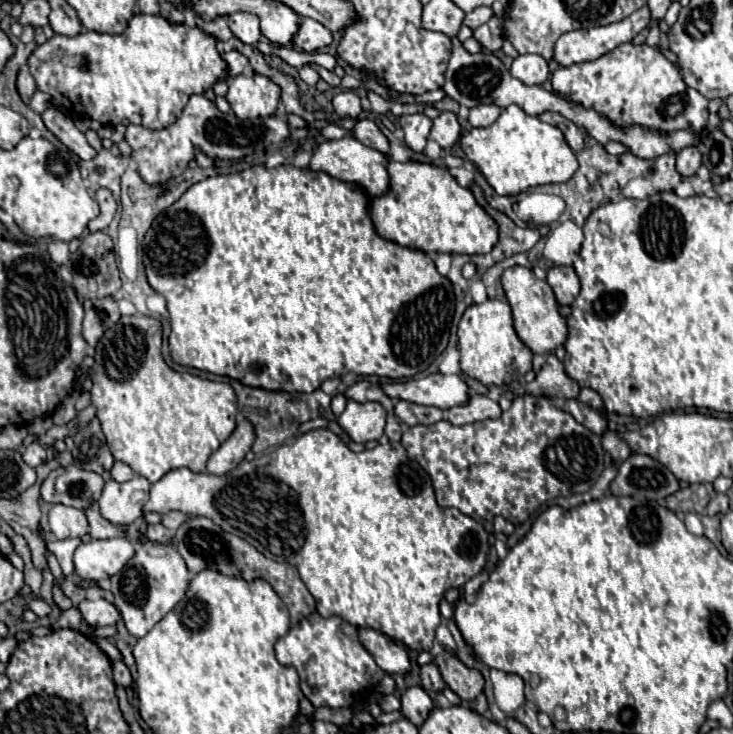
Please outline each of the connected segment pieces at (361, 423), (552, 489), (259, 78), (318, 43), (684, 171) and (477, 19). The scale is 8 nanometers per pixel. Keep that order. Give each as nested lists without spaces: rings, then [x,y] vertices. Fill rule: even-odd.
[[[348,401],[344,413],[338,417],[338,423],[354,443],[366,443],[372,439],[378,441],[384,435],[386,411],[380,403]]]
[[[534,395],[516,397],[512,407],[504,411],[500,419],[486,419],[462,427],[448,421],[410,427],[402,435],[402,445],[410,459],[418,461],[432,477],[438,505],[456,507],[460,513],[466,513],[476,521],[492,521],[496,515],[502,515],[514,525],[520,525],[548,499],[590,491],[604,471],[604,449],[600,437],[576,423],[570,413],[554,407],[546,397]]]
[[[238,75],[230,81],[226,101],[240,119],[274,115],[280,101],[280,87],[264,75]]]
[[[300,17],[300,23],[298,23],[298,33],[294,35],[292,39],[292,45],[300,51],[320,51],[324,47],[328,47],[332,43],[332,33],[320,25],[318,21],[314,19],[308,19],[308,17]]]
[[[686,147],[676,155],[676,169],[682,177],[692,177],[702,165],[702,155],[696,147]]]
[[[476,7],[474,11],[466,13],[464,25],[468,25],[470,29],[476,29],[476,27],[484,25],[490,17],[492,17],[492,9],[490,9],[490,7]]]

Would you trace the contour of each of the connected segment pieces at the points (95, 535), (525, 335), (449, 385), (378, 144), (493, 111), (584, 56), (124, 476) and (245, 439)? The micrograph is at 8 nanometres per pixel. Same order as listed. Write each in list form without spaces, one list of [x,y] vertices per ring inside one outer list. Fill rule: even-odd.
[[[84,509],[88,523],[90,523],[90,537],[92,539],[110,539],[110,537],[124,537],[122,529],[108,523],[98,511],[94,509]]]
[[[514,265],[502,273],[504,295],[512,307],[514,329],[518,337],[532,349],[532,353],[550,353],[566,341],[566,321],[558,313],[558,303],[546,281],[540,281],[532,269]]]
[[[434,373],[424,379],[412,379],[406,383],[390,383],[382,387],[392,399],[404,399],[418,405],[432,405],[438,409],[450,409],[454,405],[466,405],[470,389],[460,375]]]
[[[360,119],[356,125],[354,125],[354,135],[358,141],[362,141],[364,145],[384,153],[384,155],[390,155],[390,141],[388,137],[378,129],[378,125],[372,121],[372,119]]]
[[[478,105],[478,107],[470,109],[468,123],[470,123],[470,127],[488,127],[498,119],[500,113],[502,113],[502,109],[496,105]]]
[[[642,7],[636,13],[632,13],[630,17],[618,21],[618,23],[612,23],[612,25],[606,25],[606,27],[592,27],[592,29],[586,29],[586,31],[584,29],[578,29],[578,31],[564,33],[564,35],[558,37],[558,41],[554,45],[554,61],[560,67],[570,67],[574,63],[594,61],[594,59],[602,57],[604,53],[616,49],[618,45],[630,43],[634,39],[634,35],[640,33],[642,29],[646,29],[648,25],[650,25],[650,11],[648,11],[648,7]]]
[[[114,463],[114,467],[112,467],[112,477],[116,479],[116,481],[130,481],[132,477],[134,477],[134,471],[128,467],[128,465],[124,465],[124,463]]]
[[[238,419],[234,433],[220,445],[218,451],[210,455],[206,471],[212,475],[226,475],[228,471],[236,469],[242,463],[248,449],[252,447],[252,443],[254,443],[254,429],[250,421]]]

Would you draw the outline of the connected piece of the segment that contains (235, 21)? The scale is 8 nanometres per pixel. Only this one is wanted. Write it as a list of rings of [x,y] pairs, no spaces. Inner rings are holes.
[[[234,13],[228,17],[228,27],[234,33],[236,39],[240,39],[246,45],[256,45],[260,39],[260,27],[258,17],[252,13]]]

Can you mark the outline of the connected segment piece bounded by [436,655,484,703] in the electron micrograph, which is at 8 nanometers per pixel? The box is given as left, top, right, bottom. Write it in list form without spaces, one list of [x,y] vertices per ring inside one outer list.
[[[436,655],[436,665],[440,667],[440,673],[446,681],[446,685],[464,701],[474,703],[478,695],[484,693],[484,677],[476,669],[468,669],[462,661],[456,657],[444,659],[442,655]]]

